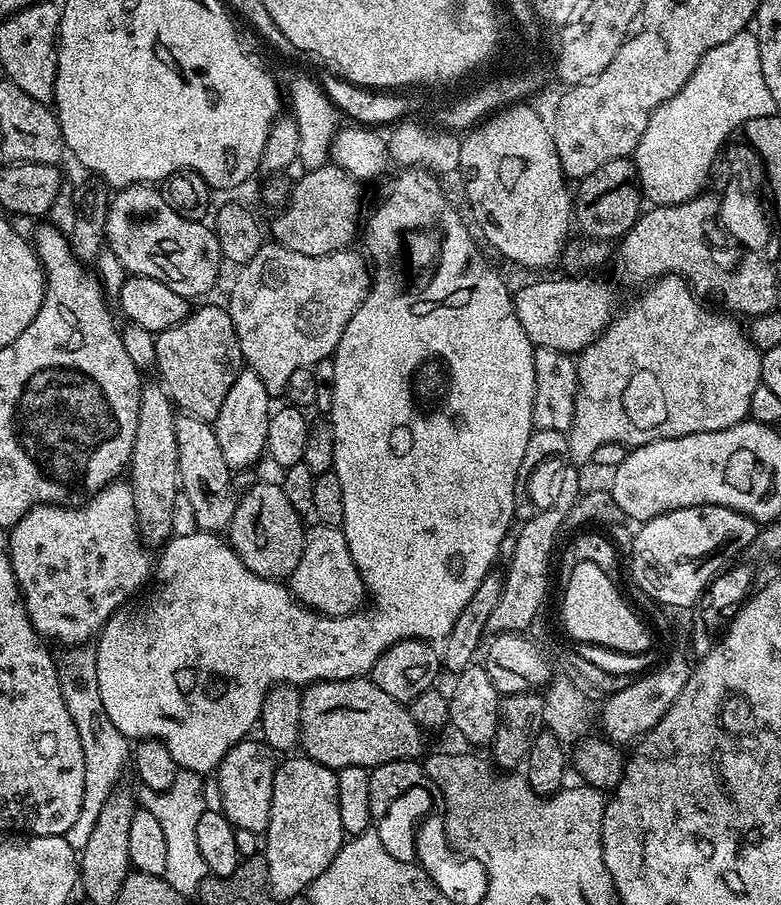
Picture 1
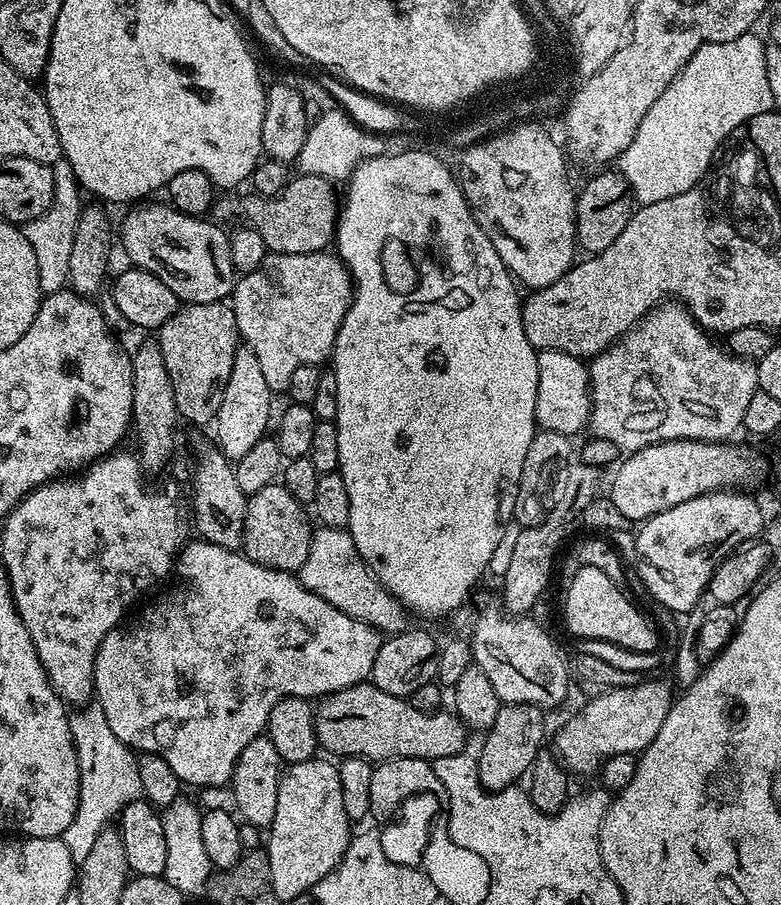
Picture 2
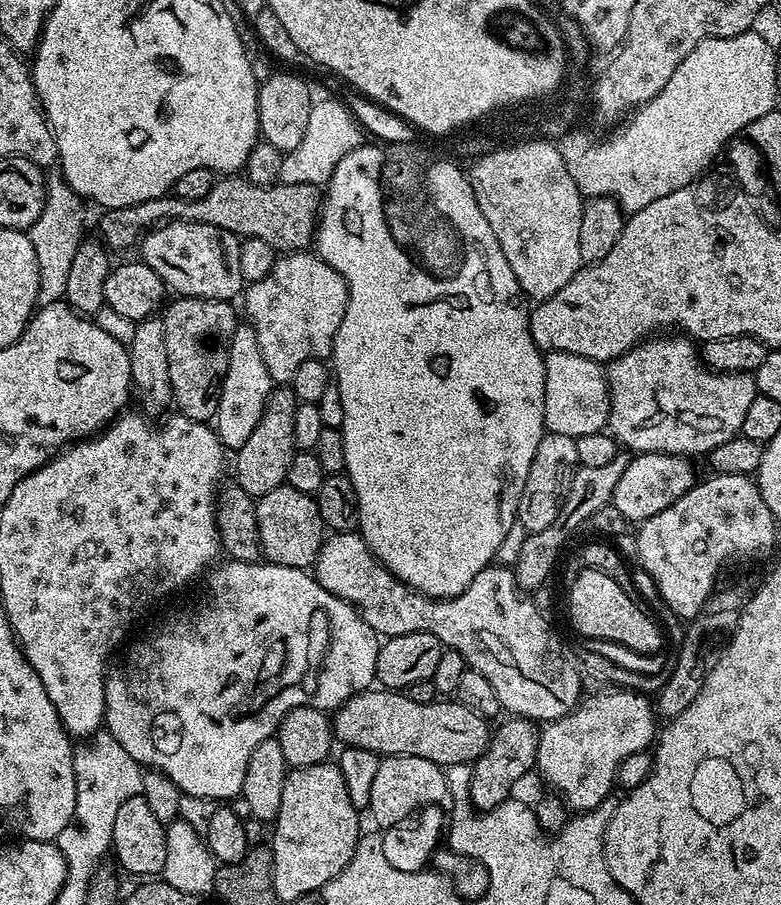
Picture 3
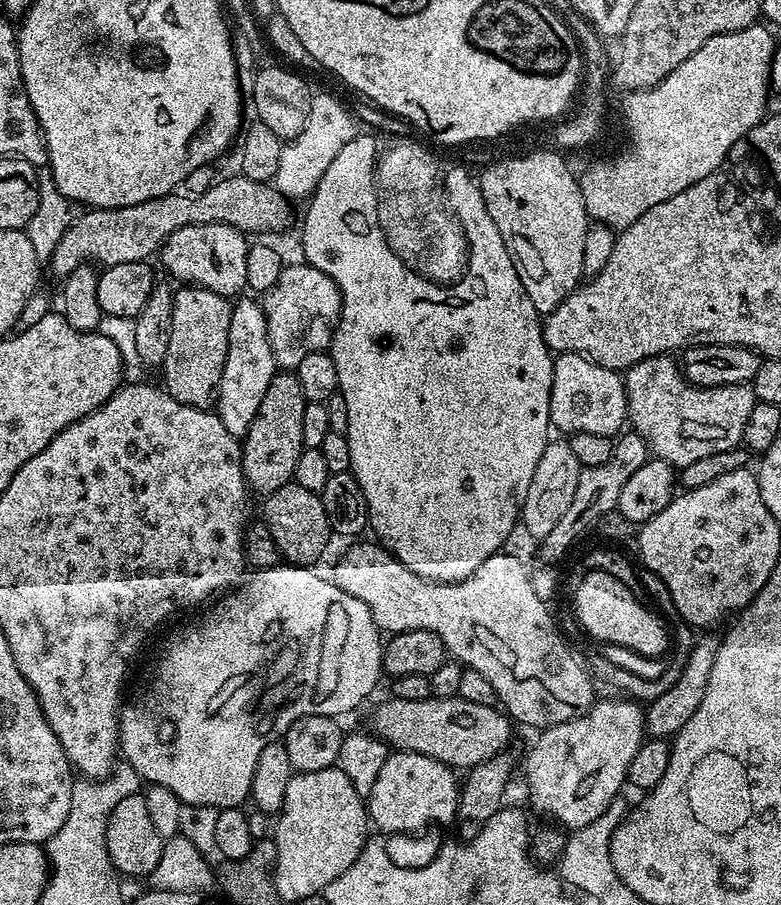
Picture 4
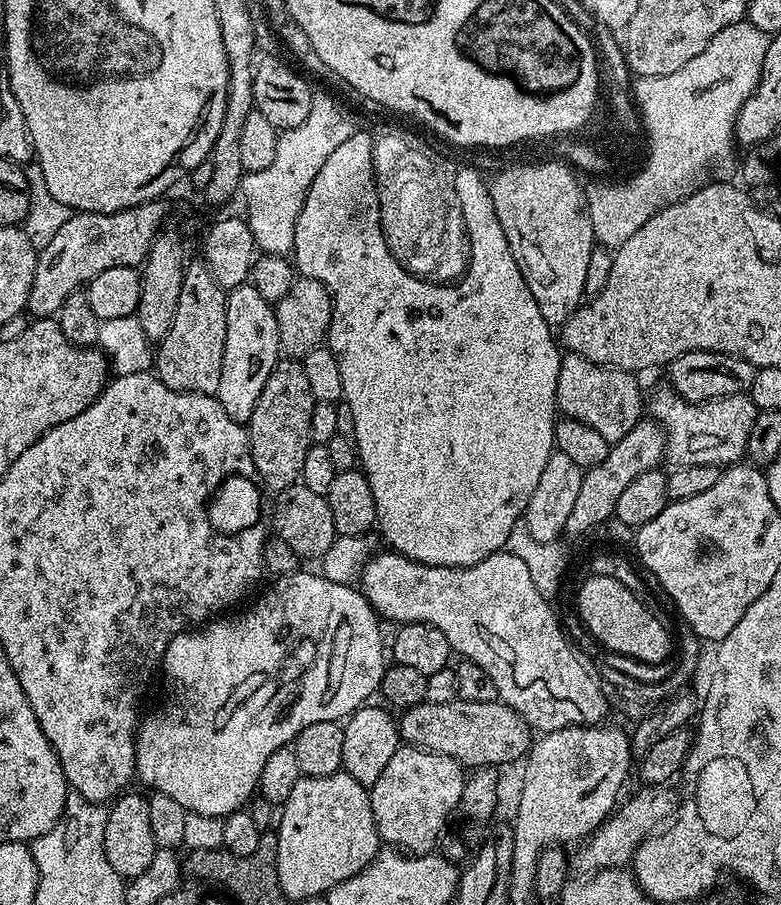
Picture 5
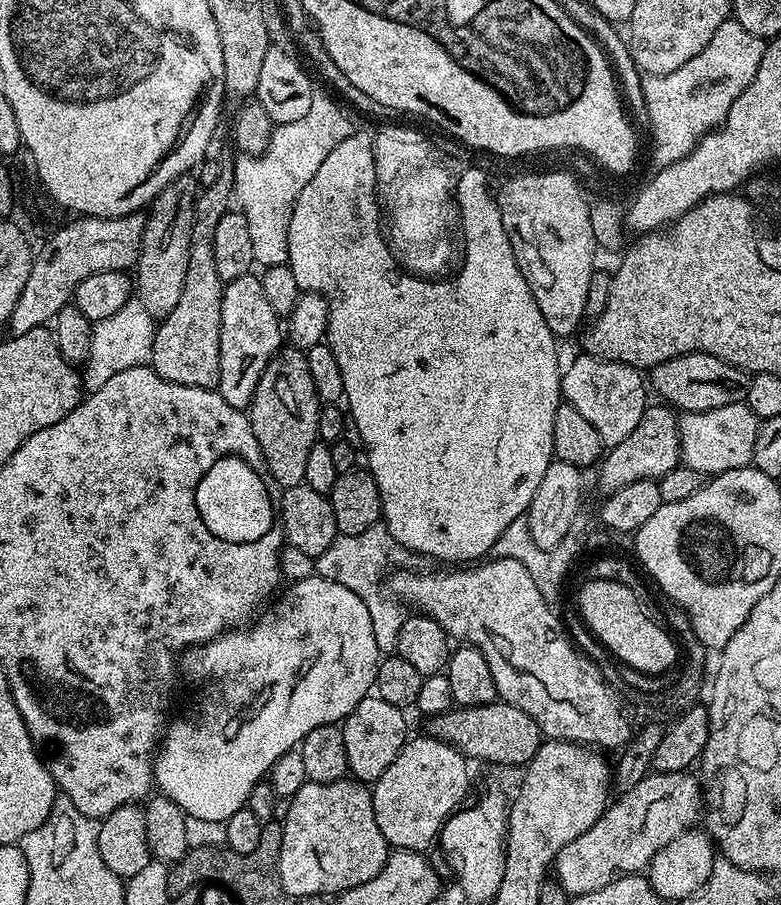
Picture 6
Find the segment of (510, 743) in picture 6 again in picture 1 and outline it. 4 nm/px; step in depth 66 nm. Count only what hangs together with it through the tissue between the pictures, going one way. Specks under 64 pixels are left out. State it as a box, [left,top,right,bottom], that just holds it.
[299,676,425,770]

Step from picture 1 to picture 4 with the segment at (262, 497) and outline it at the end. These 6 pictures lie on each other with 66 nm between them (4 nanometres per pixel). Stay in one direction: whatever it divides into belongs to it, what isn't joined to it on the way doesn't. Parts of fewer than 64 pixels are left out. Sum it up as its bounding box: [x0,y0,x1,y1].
[262,482,334,566]

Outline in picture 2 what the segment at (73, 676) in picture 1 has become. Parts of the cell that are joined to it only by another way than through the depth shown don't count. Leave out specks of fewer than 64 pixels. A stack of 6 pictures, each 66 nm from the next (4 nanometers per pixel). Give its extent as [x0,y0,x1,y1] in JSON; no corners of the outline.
[62,702,142,862]

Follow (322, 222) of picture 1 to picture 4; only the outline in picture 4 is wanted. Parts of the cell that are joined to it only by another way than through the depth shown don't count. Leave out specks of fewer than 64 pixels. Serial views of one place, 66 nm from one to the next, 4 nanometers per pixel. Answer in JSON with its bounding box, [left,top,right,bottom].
[50,174,292,278]

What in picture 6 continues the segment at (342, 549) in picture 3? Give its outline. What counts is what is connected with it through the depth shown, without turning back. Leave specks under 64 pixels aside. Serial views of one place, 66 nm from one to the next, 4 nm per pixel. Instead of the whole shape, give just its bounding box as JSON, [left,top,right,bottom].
[390,556,633,750]

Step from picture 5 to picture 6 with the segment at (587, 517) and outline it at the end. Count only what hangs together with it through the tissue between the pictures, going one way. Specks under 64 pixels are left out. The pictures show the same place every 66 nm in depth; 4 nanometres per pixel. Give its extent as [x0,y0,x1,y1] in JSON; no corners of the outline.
[598,403,680,493]

